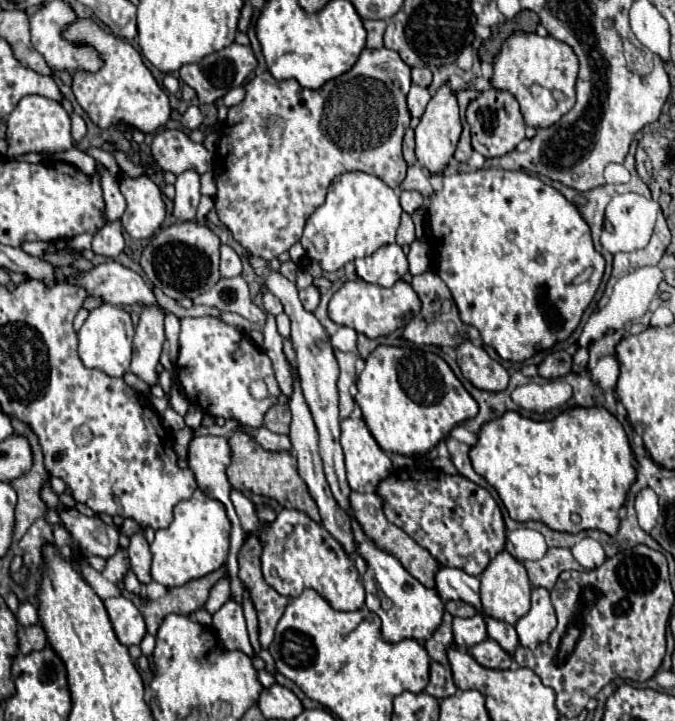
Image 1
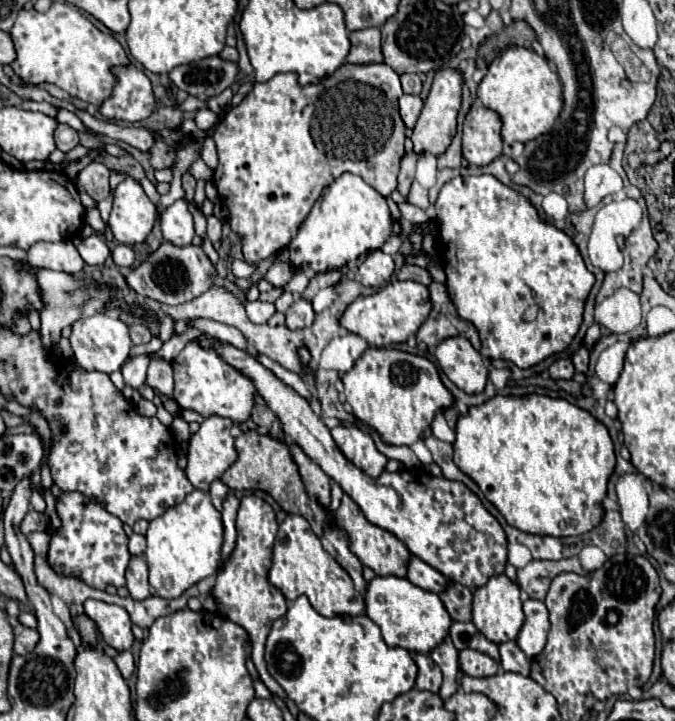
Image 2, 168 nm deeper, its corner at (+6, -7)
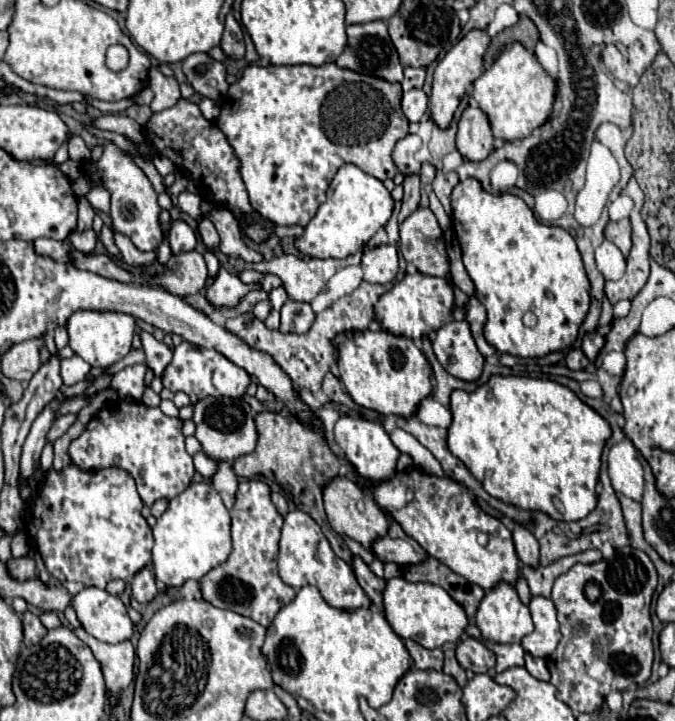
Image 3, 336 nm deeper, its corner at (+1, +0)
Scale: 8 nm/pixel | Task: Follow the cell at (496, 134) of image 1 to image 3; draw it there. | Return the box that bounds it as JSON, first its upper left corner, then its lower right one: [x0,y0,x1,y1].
[457,107,493,161]

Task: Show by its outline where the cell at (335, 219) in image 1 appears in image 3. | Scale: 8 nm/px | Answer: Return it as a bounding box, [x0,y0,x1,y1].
[295,165,393,259]

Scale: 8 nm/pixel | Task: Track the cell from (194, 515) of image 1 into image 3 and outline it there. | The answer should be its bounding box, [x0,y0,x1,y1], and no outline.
[153,483,231,587]

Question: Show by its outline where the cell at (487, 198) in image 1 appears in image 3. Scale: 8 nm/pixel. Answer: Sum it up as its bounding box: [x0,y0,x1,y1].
[451,179,591,357]

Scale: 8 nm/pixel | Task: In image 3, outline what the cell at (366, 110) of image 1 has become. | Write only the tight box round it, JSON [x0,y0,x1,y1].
[217,63,409,227]

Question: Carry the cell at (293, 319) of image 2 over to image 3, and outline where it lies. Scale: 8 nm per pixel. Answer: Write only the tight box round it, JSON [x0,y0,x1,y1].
[281,301,315,333]

